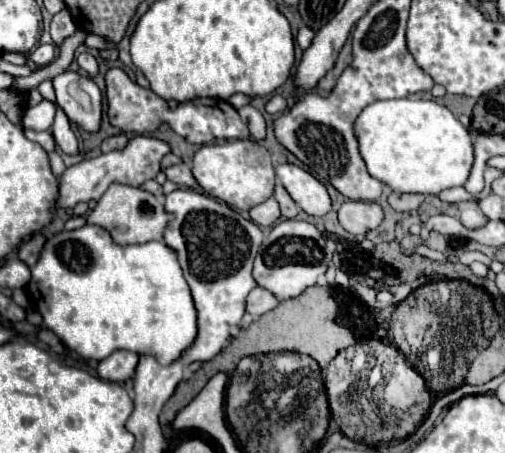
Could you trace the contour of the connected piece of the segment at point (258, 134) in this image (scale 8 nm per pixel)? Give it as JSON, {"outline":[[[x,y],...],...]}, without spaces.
{"outline":[[[244,106],[244,108],[240,108],[238,112],[240,112],[242,122],[248,126],[252,138],[254,138],[256,142],[264,140],[264,138],[266,138],[266,122],[264,122],[262,114],[260,114],[254,106]]]}

